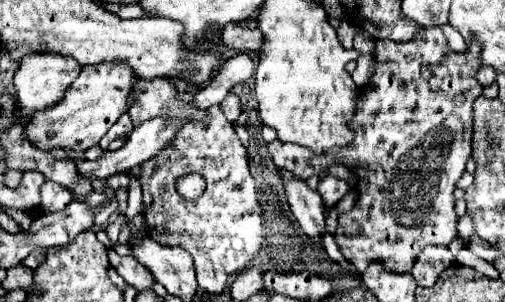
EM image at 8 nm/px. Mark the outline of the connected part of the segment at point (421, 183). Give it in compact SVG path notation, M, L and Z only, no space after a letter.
M423 28L409 44L393 44L389 40L379 40L377 46L375 46L375 72L371 76L371 80L361 88L359 92L359 100L357 100L357 114L353 118L353 124L351 128L355 130L355 140L349 148L337 148L337 152L325 152L325 156L313 156L311 152L305 152L305 148L297 148L297 144L281 144L279 140L273 140L269 144L269 154L275 162L277 168L285 168L289 172L295 172L295 176L299 176L301 180L309 180L311 176L325 176L327 174L327 168L329 164L333 162L341 162L345 166L351 166L353 168L353 174L355 174L355 180L357 180L357 192L359 192L359 198L353 206L353 210L349 212L343 212L339 214L339 226L337 226L337 232L335 232L335 242L341 250L341 254L345 256L345 260L350 262L357 268L357 272L365 272L365 268L373 262L381 262L383 268L389 268L393 272L409 272L417 260L417 254L427 246L427 244L437 244L437 246L449 246L451 240L457 236L457 214L455 214L455 196L453 196L453 190L455 190L455 184L457 180L461 178L461 174L465 172L465 162L467 158L471 156L471 138L473 138L473 100L477 96L481 96L483 88L481 84L477 82L477 72L481 68L481 44L477 40L473 40L465 52L453 52L447 48L447 42L445 42L445 36L441 32L441 28Z

